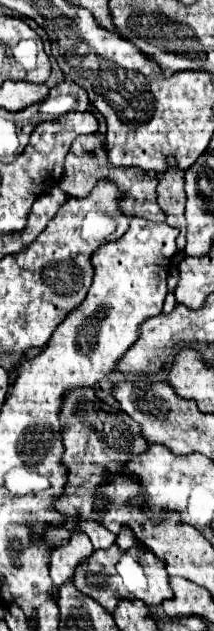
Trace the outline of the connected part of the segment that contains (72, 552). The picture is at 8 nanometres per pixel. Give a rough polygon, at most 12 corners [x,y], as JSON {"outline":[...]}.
{"outline":[[69,521],[65,547],[49,551],[53,597],[75,565],[93,551],[91,539]]}

